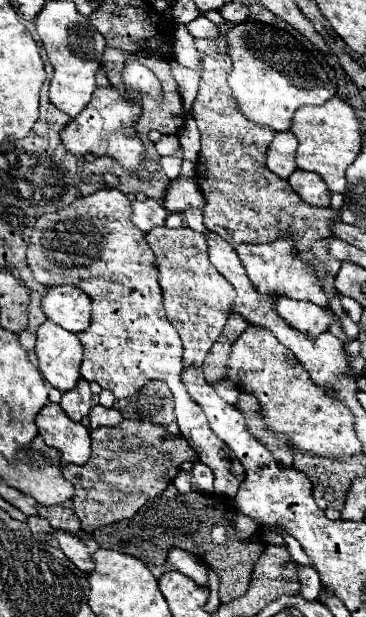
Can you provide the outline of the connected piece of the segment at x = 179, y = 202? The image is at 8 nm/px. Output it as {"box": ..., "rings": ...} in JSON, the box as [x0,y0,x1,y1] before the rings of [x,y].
{"box":[164,178,204,214],"rings":[[[174,178],[170,180],[170,188],[166,194],[164,206],[170,212],[184,214],[184,210],[188,208],[204,208],[204,196],[200,194],[200,188],[196,186],[192,178],[184,178],[184,180]]]}

